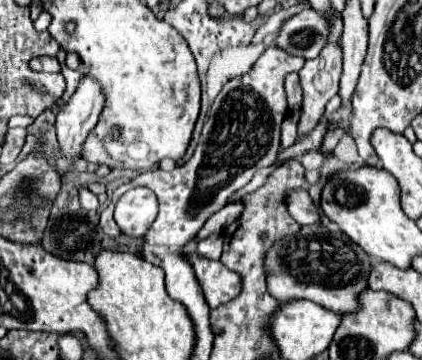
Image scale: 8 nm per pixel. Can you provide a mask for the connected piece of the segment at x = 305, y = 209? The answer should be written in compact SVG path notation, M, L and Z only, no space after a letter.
M292 189L286 193L286 207L288 213L300 223L300 225L310 225L320 221L318 217L318 209L314 205L314 201L308 197L308 191L302 189Z

